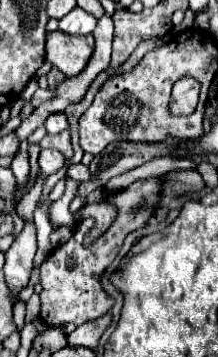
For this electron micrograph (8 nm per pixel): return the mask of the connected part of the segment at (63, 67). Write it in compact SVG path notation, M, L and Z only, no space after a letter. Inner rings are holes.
M53 31L47 35L47 55L45 59L53 63L67 79L79 75L93 53L93 35L83 39L73 35L63 35Z

